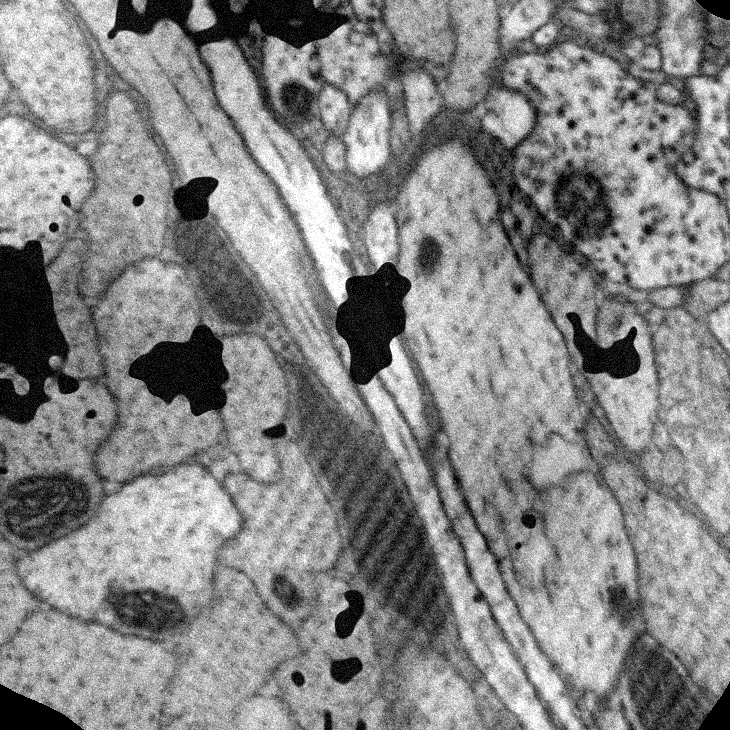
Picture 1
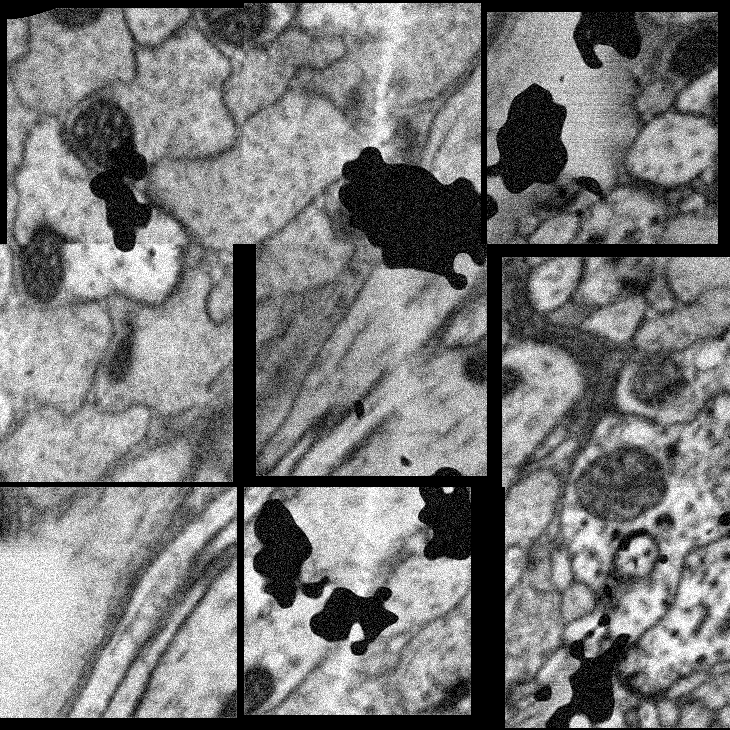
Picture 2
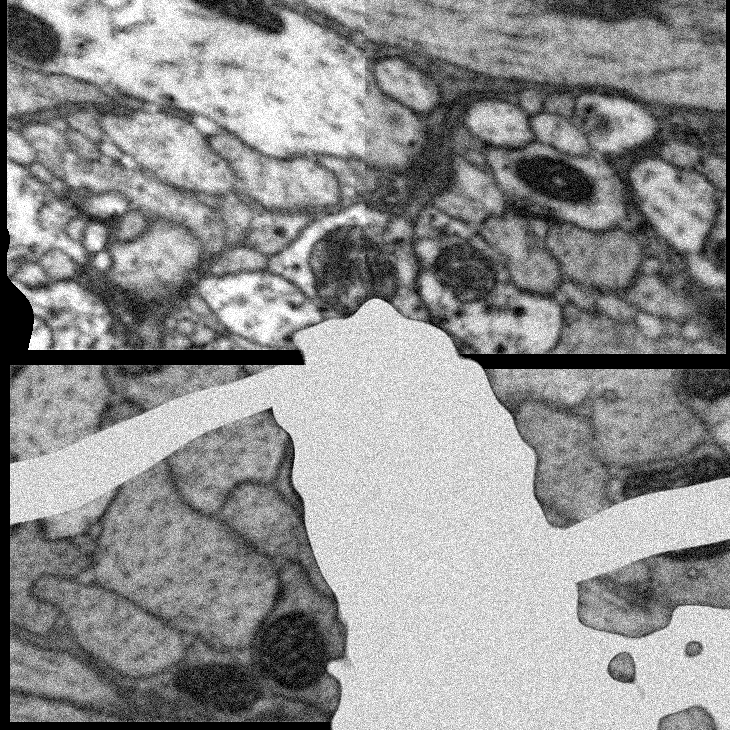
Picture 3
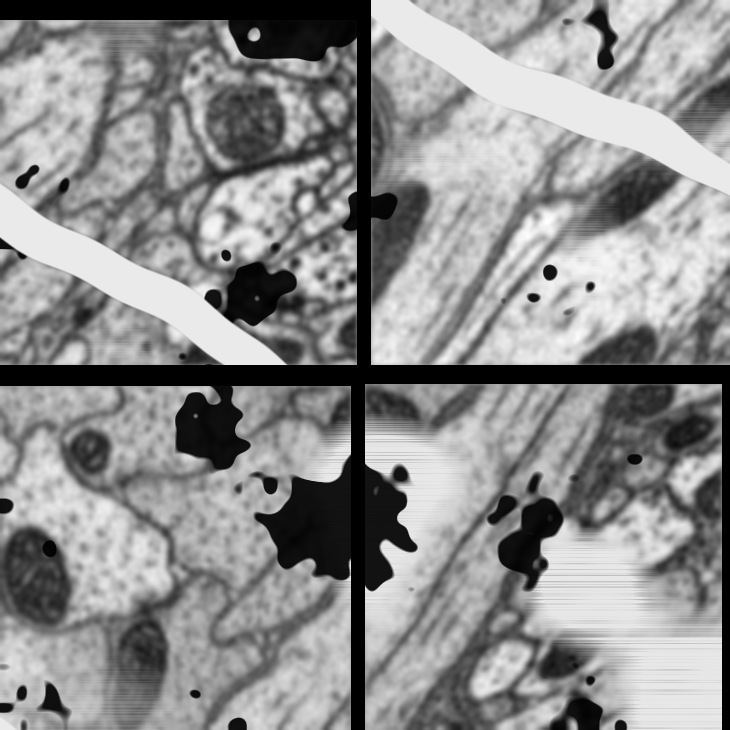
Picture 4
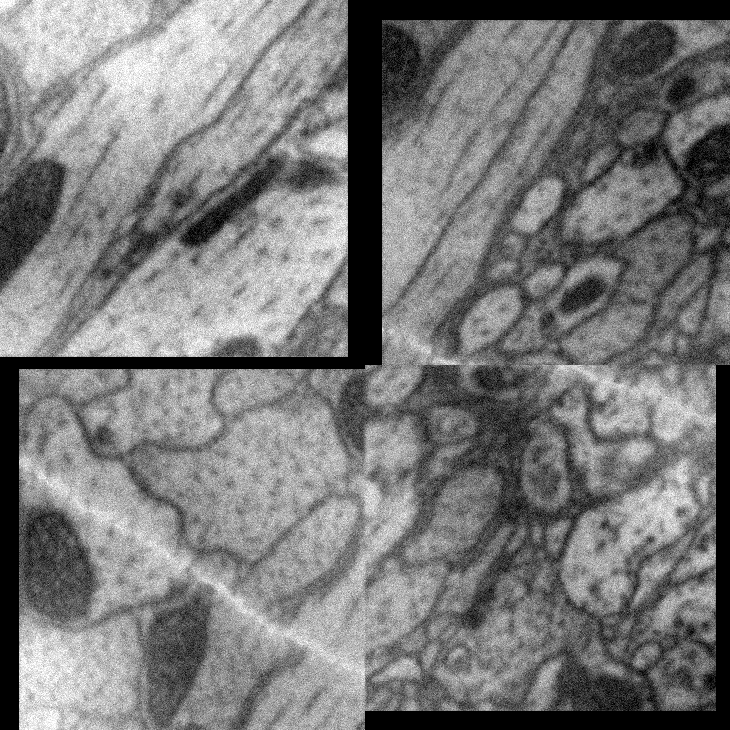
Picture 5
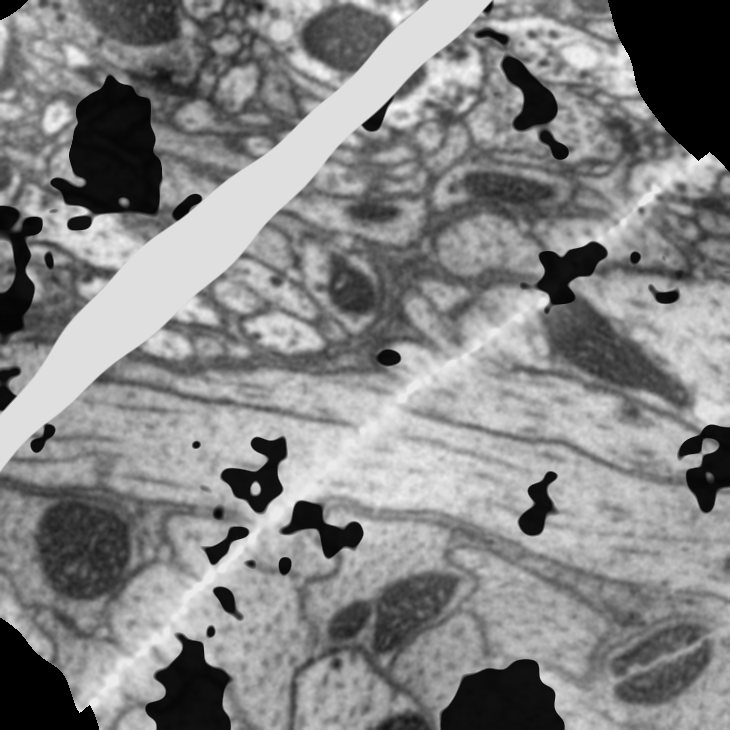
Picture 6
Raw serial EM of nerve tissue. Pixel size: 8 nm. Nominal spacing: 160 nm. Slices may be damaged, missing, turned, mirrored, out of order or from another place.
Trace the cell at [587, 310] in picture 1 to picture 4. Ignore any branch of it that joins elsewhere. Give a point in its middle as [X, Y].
[130, 148]

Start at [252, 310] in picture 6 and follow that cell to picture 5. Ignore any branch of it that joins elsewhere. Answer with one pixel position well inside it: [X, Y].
[544, 280]

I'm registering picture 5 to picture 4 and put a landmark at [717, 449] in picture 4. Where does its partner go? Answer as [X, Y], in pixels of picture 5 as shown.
[722, 98]

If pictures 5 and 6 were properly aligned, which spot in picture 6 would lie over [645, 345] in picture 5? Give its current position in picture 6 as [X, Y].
[180, 134]

